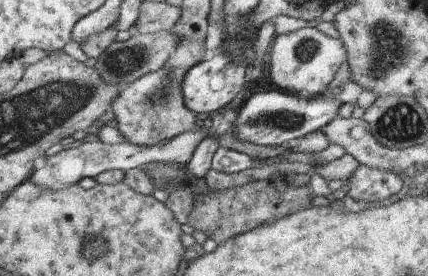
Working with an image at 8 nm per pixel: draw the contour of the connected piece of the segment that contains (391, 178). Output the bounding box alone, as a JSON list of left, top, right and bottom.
[348,165,404,205]

